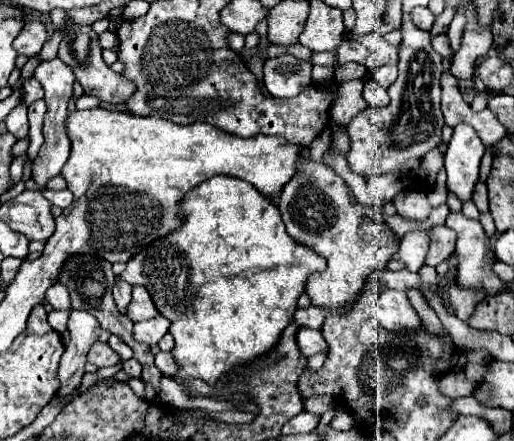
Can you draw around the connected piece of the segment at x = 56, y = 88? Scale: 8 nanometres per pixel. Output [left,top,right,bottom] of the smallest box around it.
[33,57,75,187]

